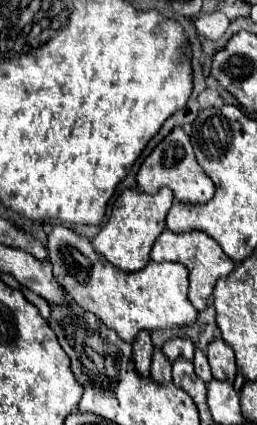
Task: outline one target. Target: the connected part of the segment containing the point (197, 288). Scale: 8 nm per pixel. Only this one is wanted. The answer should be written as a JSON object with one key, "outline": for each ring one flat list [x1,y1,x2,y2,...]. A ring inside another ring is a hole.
{"outline":[[163,230,159,234,159,238,155,240,153,248,151,248,151,260,153,262,163,262,163,260,169,260,169,262,181,262,183,266,187,266,189,270,189,302,197,308,197,310,203,310,205,306,209,306,209,298,213,294,213,286,215,286,215,278,211,276,217,276,217,278,223,278,225,274,231,274,235,264,229,260,229,256,221,250,221,246,211,238,207,236,205,232,199,232,199,230,191,230,191,232,171,232,171,230]]}

